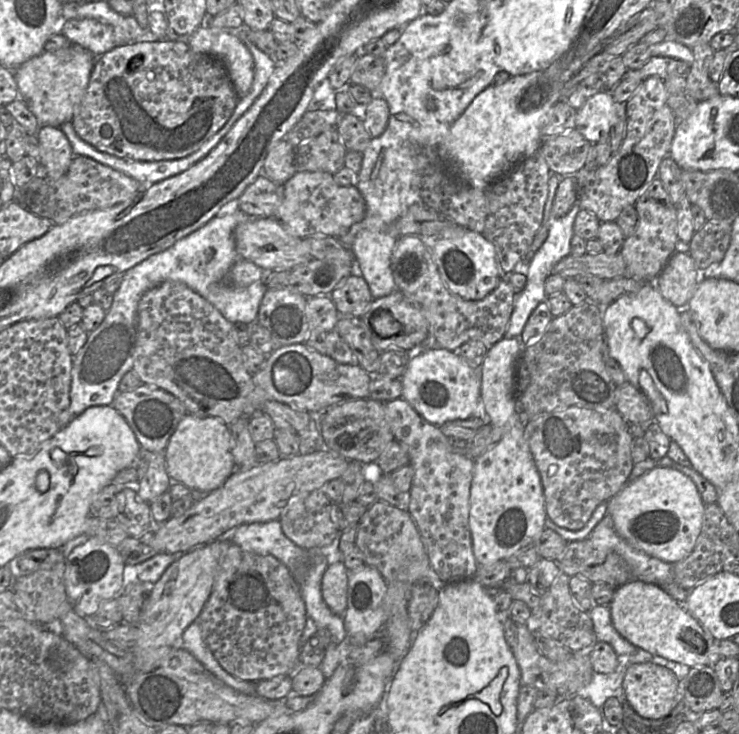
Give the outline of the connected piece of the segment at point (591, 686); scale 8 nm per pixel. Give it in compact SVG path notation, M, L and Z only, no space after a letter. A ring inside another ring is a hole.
M637 648L632 654L618 655L617 666L613 672L594 672L591 681L578 690L576 695L589 700L602 713L602 707L607 698L614 696L620 703L626 701L622 687L625 672L629 666L640 663L655 663L670 669L678 680L675 706L683 700L683 679L688 674L690 667L659 655L653 655L640 648Z

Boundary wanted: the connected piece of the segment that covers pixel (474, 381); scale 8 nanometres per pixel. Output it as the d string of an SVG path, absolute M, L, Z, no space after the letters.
M433 347L410 357L401 376L401 397L427 422L441 426L447 421L474 416L480 400L481 379L476 370L458 353Z

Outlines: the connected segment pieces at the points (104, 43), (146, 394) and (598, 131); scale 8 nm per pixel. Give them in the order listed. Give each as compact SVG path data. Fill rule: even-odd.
M70 19L62 24L60 34L98 57L118 46L113 28L93 19Z
M144 384L128 392L117 393L111 406L126 420L142 450L150 452L164 452L179 422L187 414L183 404L172 394Z
M600 90L589 97L576 113L575 129L591 144L608 141L611 129L620 118L620 105L617 103L610 91Z

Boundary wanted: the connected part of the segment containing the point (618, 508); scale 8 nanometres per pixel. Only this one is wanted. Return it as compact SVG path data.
M655 467L627 481L606 503L614 528L623 539L638 550L669 564L686 558L692 552L702 528L705 503L695 483L672 468Z

